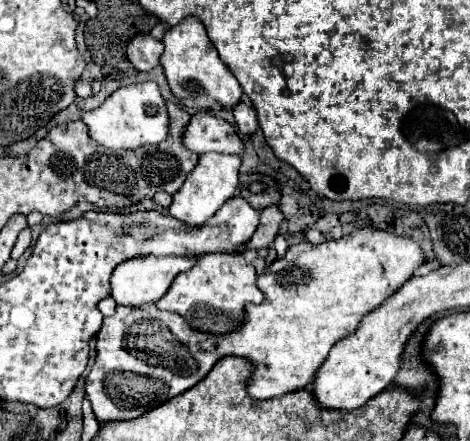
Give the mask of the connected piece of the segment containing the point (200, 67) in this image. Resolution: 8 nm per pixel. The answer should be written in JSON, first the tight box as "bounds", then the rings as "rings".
{"bounds":[160,18,242,110],"rings":[[[186,18],[178,26],[172,26],[164,34],[164,46],[166,48],[160,58],[160,64],[168,78],[170,90],[174,98],[180,102],[180,106],[194,110],[208,110],[216,104],[224,108],[234,108],[240,102],[242,86],[218,58],[218,52],[206,34],[206,28],[200,26],[200,20]]]}

